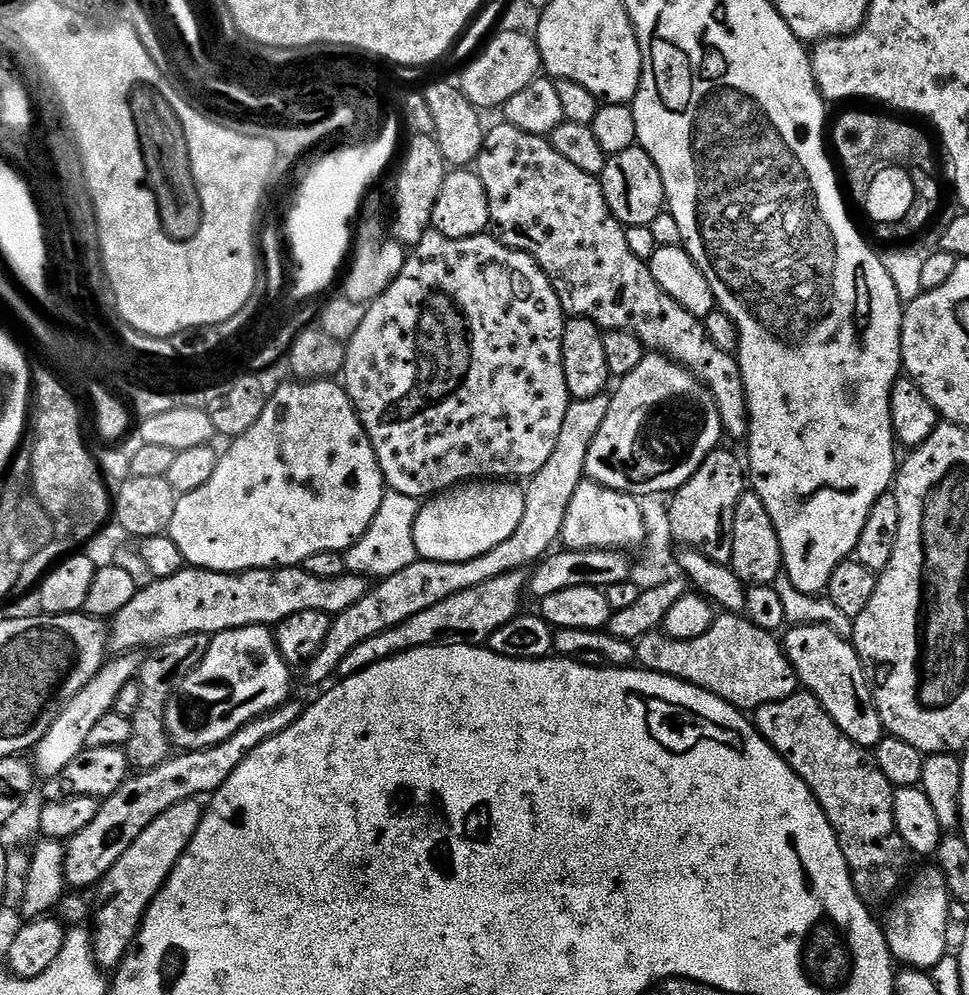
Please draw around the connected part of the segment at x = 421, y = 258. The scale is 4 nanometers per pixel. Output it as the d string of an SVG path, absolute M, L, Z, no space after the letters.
M429 230L407 253L401 273L389 288L365 307L362 326L354 330L344 354L342 383L374 446L385 485L398 494L431 498L465 482L480 482L485 478L520 478L516 476L531 478L538 474L538 470L546 466L550 454L554 454L558 433L562 430L562 418L566 418L570 403L562 362L565 323L566 313L558 294L533 256L507 248L492 234L451 240L438 231Z

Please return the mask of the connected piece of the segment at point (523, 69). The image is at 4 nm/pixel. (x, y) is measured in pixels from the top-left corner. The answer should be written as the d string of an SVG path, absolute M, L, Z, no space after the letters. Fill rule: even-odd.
M504 35L495 39L491 45L488 55L483 59L476 56L458 76L460 91L477 110L499 109L507 100L514 98L518 90L526 90L526 86L537 80L542 72L540 51L536 49L535 39L526 40L520 36Z

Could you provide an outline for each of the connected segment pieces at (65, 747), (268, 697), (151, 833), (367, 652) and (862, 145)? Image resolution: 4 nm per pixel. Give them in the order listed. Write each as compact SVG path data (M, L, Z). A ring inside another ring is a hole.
M120 654L109 659L104 669L88 683L79 694L65 704L64 709L58 714L58 718L50 726L50 730L40 740L34 749L35 771L44 778L55 778L78 758L78 754L88 747L91 728L107 714L113 711L115 700L122 688L127 683L137 679L140 670L141 657L136 654Z
M263 624L247 625L244 628L227 629L209 639L208 649L200 665L172 690L172 697L166 706L166 730L168 739L177 749L184 744L196 744L193 750L202 750L218 742L226 742L242 726L278 706L287 704L292 692L293 665L283 656L276 644L276 633Z
M199 799L183 800L170 810L158 814L134 842L130 842L130 850L114 862L100 883L94 889L94 911L90 916L90 931L92 934L92 953L97 965L104 970L115 970L120 967L124 956L131 950L140 933L140 927L148 908L154 898L168 883L170 874L176 868L176 863L184 856L188 843L200 825L206 808ZM109 968L109 969L108 969Z
M524 570L507 572L478 586L470 586L470 590L458 590L458 594L442 598L442 602L414 614L414 618L406 618L406 622L398 622L398 626L390 626L390 630L382 630L382 634L366 638L366 642L358 642L358 646L354 646L354 650L350 650L346 658L342 658L339 675L353 676L378 662L415 648L435 648L437 644L487 645L490 634L494 634L498 626L506 626L506 622L521 615L520 599L526 596L529 579L529 573Z
M844 112L837 118L833 128L831 125L830 144L839 167L842 172L844 167L848 175L849 186L863 190L867 188L871 176L884 168L931 169L932 144L928 141L929 133L925 132L919 132L912 124L879 116L876 112Z

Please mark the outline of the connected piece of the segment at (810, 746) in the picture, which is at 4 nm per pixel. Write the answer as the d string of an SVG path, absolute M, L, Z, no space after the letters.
M798 690L790 698L782 698L755 709L754 723L769 746L800 775L802 782L806 782L806 786L810 786L815 794L838 838L838 846L848 863L858 898L869 906L887 905L901 891L900 883L904 880L910 853L896 829L894 789L890 782L886 782L886 774L878 770L875 759L865 749L859 748L853 740L846 738L846 734L842 734L842 730L838 730L830 714L822 710L818 698L809 692Z

